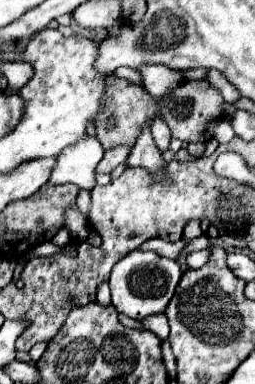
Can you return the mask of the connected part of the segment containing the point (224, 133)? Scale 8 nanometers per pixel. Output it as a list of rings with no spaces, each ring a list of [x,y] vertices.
[[[222,119],[222,123],[216,127],[216,135],[214,137],[218,139],[218,143],[228,143],[230,139],[234,139],[234,129],[232,129],[228,119]]]

